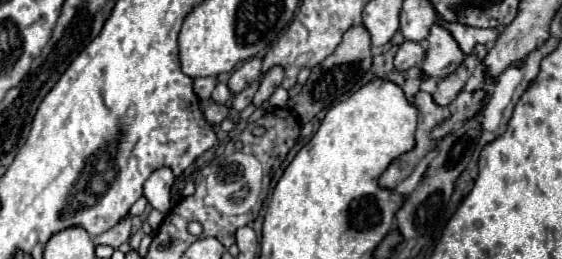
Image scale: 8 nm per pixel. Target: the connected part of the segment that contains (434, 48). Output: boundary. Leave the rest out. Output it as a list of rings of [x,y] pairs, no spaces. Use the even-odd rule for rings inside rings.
[[[433,24],[427,42],[429,42],[429,48],[427,48],[427,56],[423,60],[425,76],[445,78],[459,68],[465,54],[447,28],[443,28],[441,24]]]

